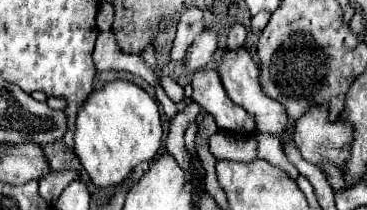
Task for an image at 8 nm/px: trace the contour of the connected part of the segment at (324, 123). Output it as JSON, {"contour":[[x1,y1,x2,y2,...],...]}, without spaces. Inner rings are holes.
{"contour":[[311,107,301,119,297,119,295,145,305,161,313,165,343,165,349,155,351,125,343,121,331,123,325,107]]}

